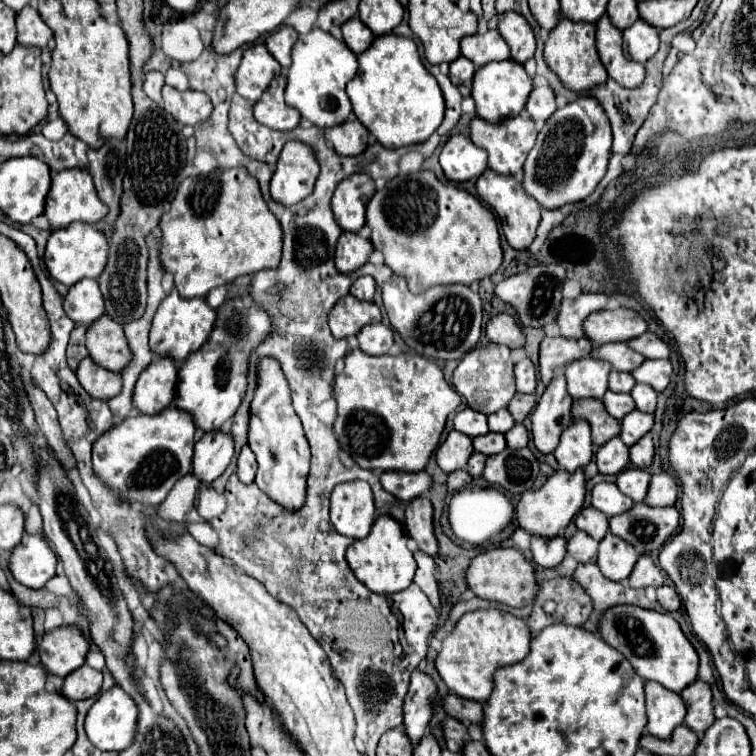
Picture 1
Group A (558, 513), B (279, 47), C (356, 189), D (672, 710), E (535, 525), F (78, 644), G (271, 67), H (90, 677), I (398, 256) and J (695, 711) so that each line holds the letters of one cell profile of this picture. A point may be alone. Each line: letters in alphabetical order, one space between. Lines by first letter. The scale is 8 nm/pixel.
A E
B
C
D
F
G
H
I
J

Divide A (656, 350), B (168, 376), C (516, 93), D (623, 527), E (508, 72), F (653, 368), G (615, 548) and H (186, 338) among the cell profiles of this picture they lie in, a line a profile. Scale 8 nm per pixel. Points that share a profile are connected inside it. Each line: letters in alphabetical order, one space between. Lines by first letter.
A
B
C E
D
F
G
H

